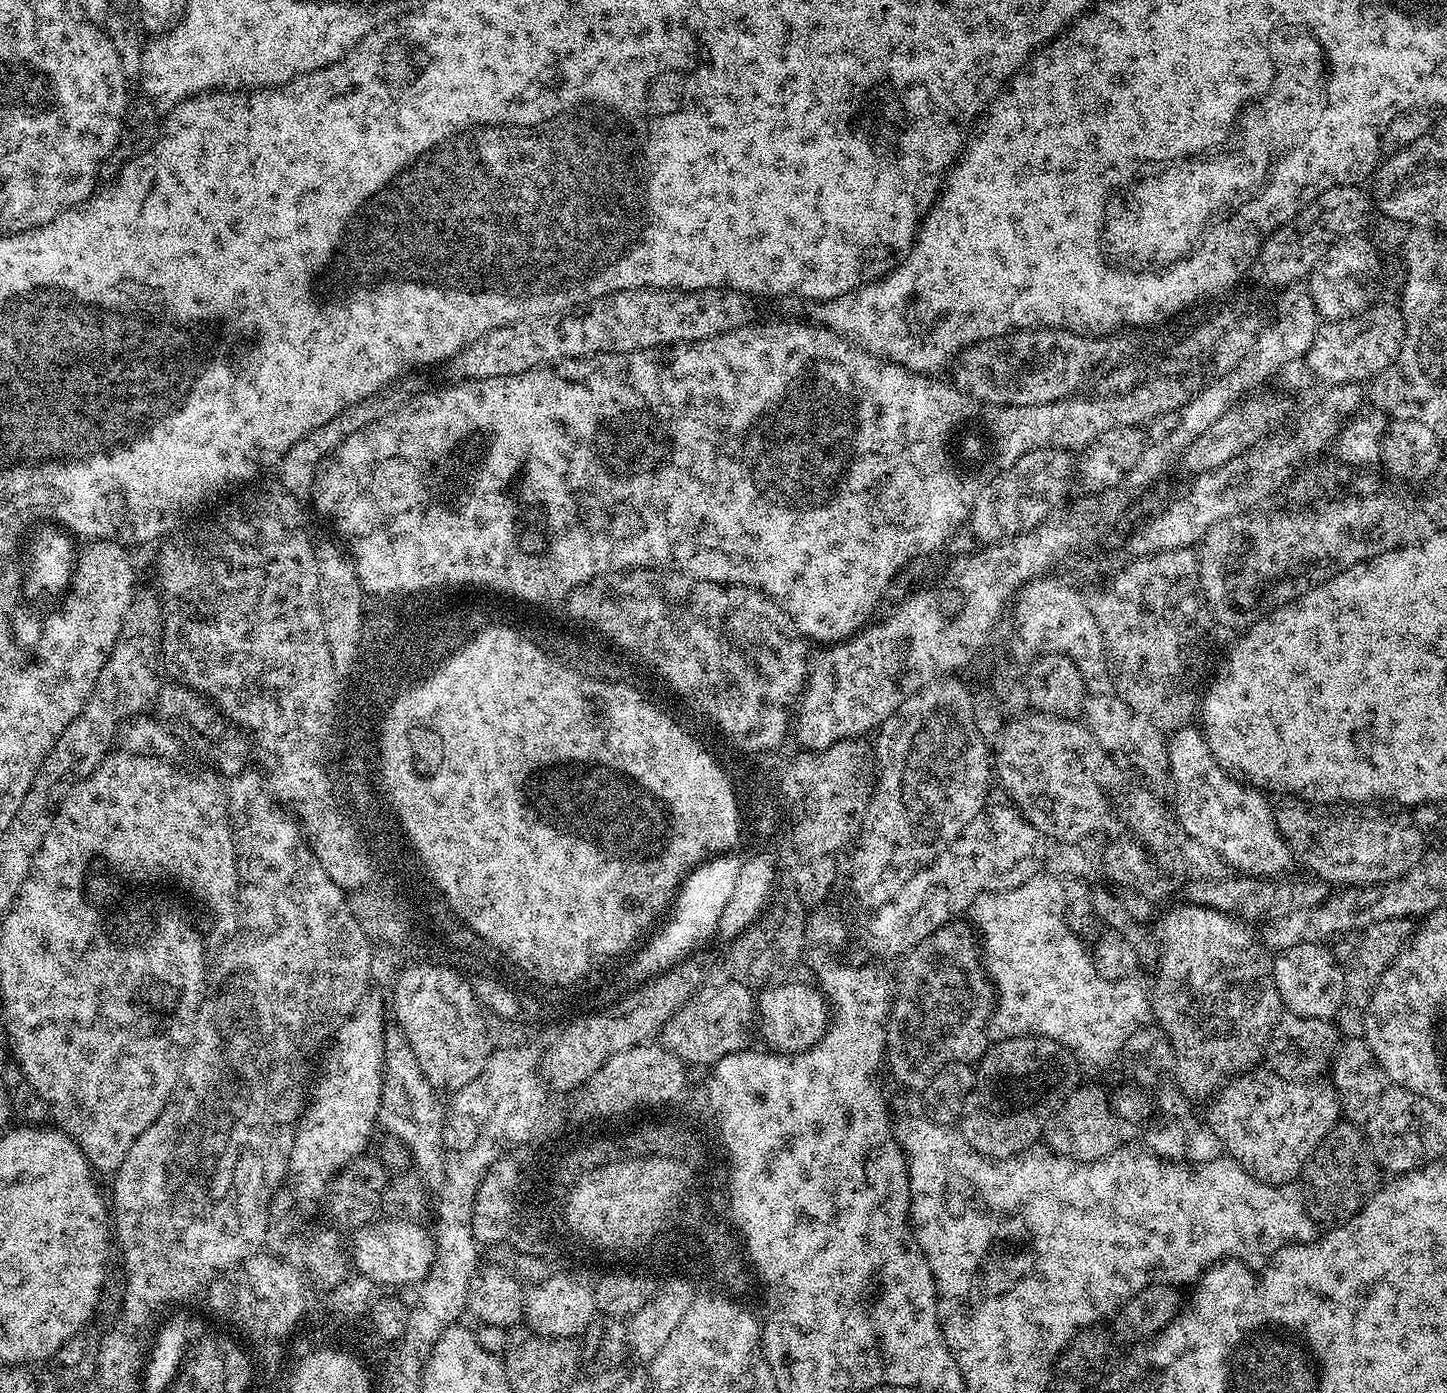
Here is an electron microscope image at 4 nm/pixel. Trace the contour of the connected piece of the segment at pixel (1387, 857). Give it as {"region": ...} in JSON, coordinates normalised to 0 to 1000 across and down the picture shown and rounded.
{"region":[[[895,573],[885,574],[885,577],[881,578],[882,592],[886,599],[886,602],[891,607],[893,611],[893,617],[896,621],[898,620],[901,623],[905,623],[906,628],[910,632],[915,632],[918,636],[936,636],[938,635],[957,635],[959,632],[966,630],[969,627],[972,627],[972,625],[974,625],[974,622],[977,622],[977,619],[980,619],[980,616],[983,616],[983,613],[985,610],[985,598],[979,592],[977,592],[975,588],[968,586],[943,586],[943,581],[940,579],[930,579],[927,577],[909,577],[905,574],[897,574]]]}

